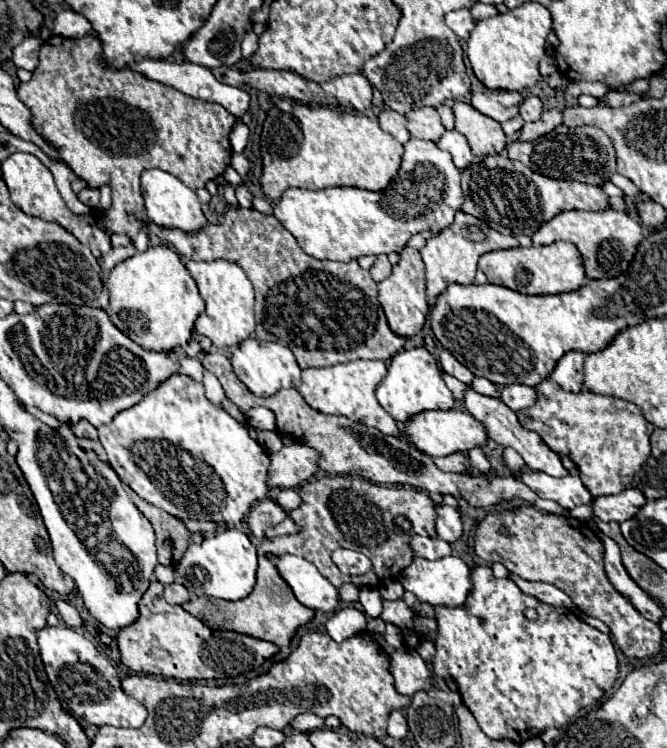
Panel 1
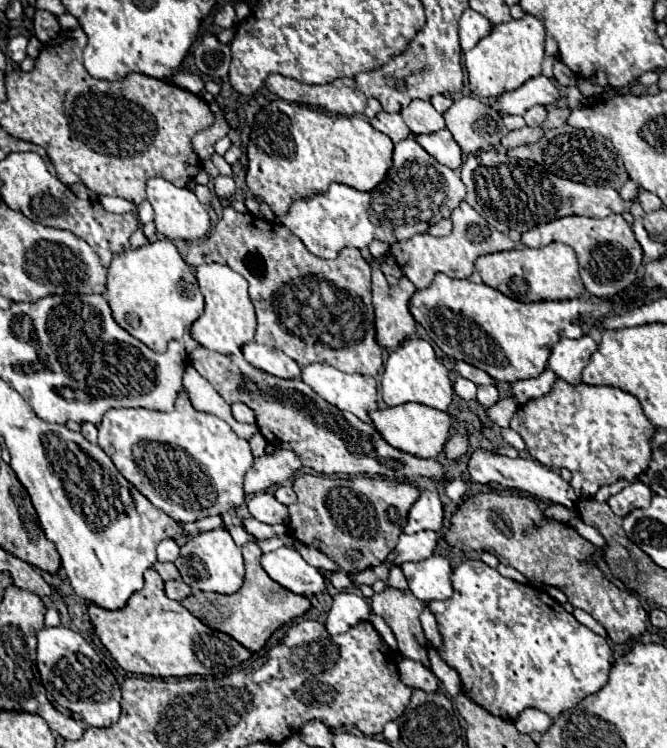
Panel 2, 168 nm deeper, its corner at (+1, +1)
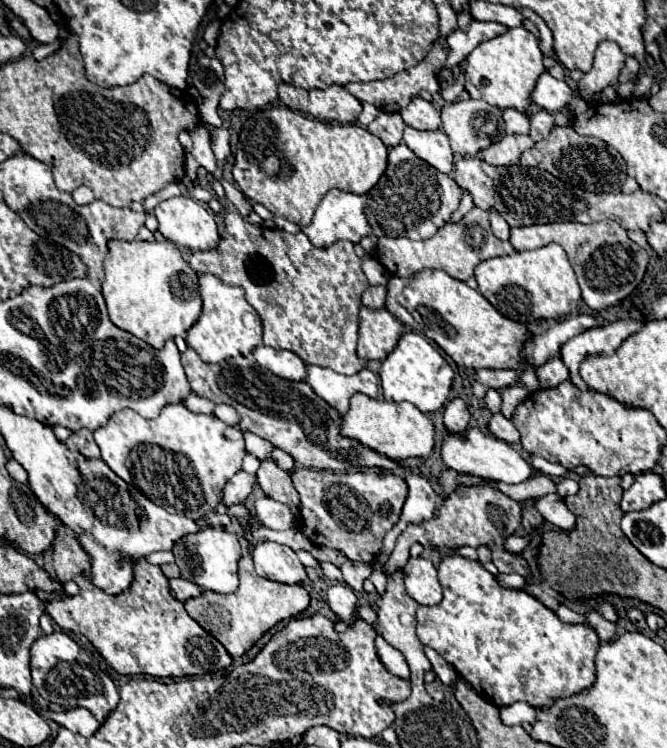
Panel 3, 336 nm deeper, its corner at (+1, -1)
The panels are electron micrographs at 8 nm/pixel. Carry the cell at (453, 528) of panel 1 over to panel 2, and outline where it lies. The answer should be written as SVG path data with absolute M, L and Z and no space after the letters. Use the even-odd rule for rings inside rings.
M422 490L418 502L410 508L408 524L404 528L406 534L414 534L420 530L434 530L438 532L444 522L444 508L440 502L438 492Z

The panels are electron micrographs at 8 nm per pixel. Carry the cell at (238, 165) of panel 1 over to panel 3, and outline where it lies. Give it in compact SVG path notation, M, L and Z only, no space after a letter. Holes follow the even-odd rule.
M216 128L212 132L212 152L218 162L226 160L230 156L230 144L228 144L228 132L224 128Z

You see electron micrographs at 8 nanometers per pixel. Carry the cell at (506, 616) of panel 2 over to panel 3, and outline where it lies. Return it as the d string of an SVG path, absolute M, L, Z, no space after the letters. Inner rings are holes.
M446 556L440 560L438 580L444 588L444 598L436 606L420 606L416 610L418 638L424 646L434 648L456 672L472 686L480 684L482 694L496 706L528 702L530 706L546 708L556 698L566 698L590 688L596 680L594 656L598 652L598 634L584 624L566 624L542 602L524 590L502 588L496 578L478 562L462 556Z

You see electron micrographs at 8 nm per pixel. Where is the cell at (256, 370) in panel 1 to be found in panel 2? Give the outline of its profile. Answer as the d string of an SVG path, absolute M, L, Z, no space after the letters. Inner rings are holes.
M248 342L242 346L242 354L246 362L256 366L258 370L264 370L278 378L300 380L298 364L290 356L286 356L282 350L276 350L272 346L262 346L256 342Z

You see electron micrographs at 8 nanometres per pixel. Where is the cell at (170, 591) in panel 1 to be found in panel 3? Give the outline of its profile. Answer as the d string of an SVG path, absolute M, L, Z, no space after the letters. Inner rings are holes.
M172 578L170 580L170 590L172 590L174 598L180 600L180 602L186 602L188 598L196 598L196 596L202 594L202 588L198 584L186 580L186 578Z

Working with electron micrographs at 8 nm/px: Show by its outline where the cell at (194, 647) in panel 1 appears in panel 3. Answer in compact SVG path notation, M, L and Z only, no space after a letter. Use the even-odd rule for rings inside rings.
M60 522L56 528L52 558L58 580L74 580L80 586L80 594L46 602L46 612L62 630L86 636L102 654L106 664L118 674L148 674L156 678L192 676L218 672L232 664L232 658L224 646L202 630L200 624L188 616L184 604L170 594L168 578L158 566L152 566L146 560L136 560L132 588L120 596L108 596L86 578L90 568L88 552L80 548L76 534Z

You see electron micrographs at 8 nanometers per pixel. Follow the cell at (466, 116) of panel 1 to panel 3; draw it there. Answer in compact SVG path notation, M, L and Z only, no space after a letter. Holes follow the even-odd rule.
M458 100L458 102L448 102L442 108L442 126L446 136L450 138L450 146L458 156L476 156L480 150L488 148L492 142L500 140L504 132L504 120L502 120L502 110L496 106L490 106L484 100Z

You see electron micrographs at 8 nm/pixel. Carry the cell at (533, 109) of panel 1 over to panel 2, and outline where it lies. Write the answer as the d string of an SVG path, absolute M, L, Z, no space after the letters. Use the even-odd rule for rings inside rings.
M534 106L524 114L524 120L528 126L540 126L546 120L546 108L544 106Z

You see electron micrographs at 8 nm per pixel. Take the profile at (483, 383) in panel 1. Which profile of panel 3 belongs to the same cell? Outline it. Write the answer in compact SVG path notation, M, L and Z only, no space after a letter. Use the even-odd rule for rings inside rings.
M488 390L488 394L486 394L486 408L490 410L490 412L500 412L500 406L502 406L502 396L500 396L500 392L498 390Z

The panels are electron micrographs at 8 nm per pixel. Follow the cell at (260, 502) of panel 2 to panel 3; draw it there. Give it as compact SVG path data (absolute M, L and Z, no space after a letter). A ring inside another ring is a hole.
M268 496L256 498L256 516L270 530L288 530L292 528L292 512L286 504L276 502Z

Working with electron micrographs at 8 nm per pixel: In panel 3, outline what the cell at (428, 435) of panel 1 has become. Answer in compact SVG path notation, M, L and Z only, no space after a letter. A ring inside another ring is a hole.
M360 392L352 394L350 408L346 414L342 414L340 434L354 438L356 442L364 444L366 448L372 448L374 452L378 452L390 460L404 460L404 458L412 458L412 456L426 458L426 456L430 456L430 452L434 448L434 424L416 406L412 406L408 402L374 400Z

